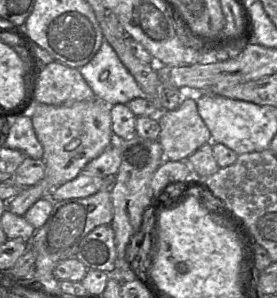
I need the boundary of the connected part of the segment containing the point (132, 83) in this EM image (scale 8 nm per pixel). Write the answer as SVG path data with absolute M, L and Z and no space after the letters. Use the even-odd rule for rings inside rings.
M104 37L93 58L78 69L95 97L107 105L127 104L135 98L147 99L147 94Z

